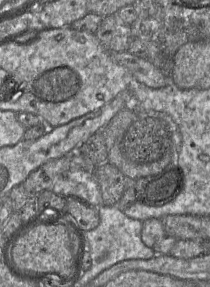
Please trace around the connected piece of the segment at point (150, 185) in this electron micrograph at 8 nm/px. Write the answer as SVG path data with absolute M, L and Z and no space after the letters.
M170 164L156 175L134 181L137 201L149 206L162 206L172 201L183 187L183 175L176 164Z

